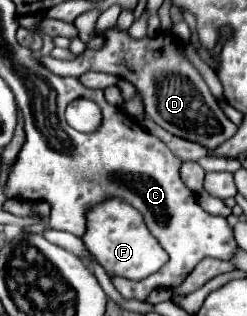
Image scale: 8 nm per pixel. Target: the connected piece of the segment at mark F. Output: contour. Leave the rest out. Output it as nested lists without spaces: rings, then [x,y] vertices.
[[[109,199],[89,211],[83,243],[91,251],[91,255],[105,267],[107,275],[121,275],[127,279],[145,279],[151,273],[159,271],[169,259],[157,239],[149,235],[141,213],[121,199]]]

